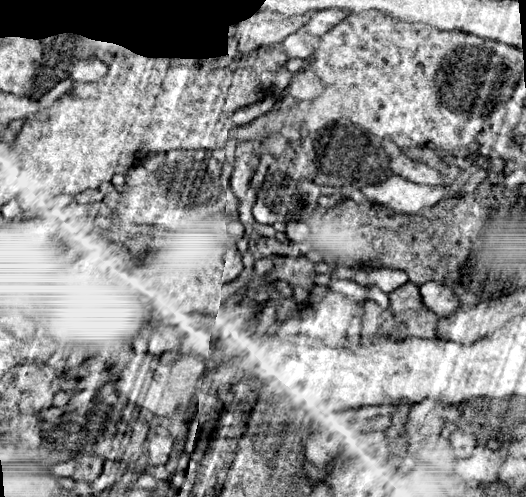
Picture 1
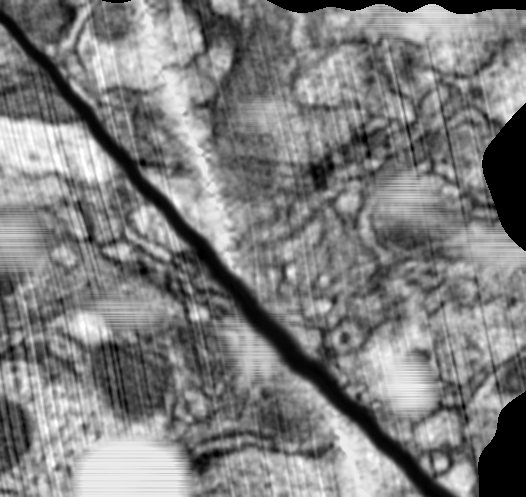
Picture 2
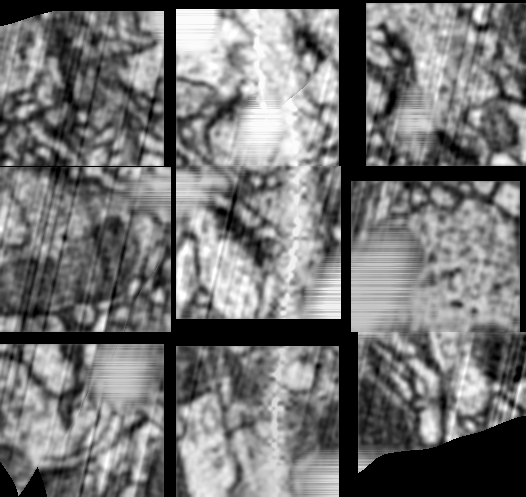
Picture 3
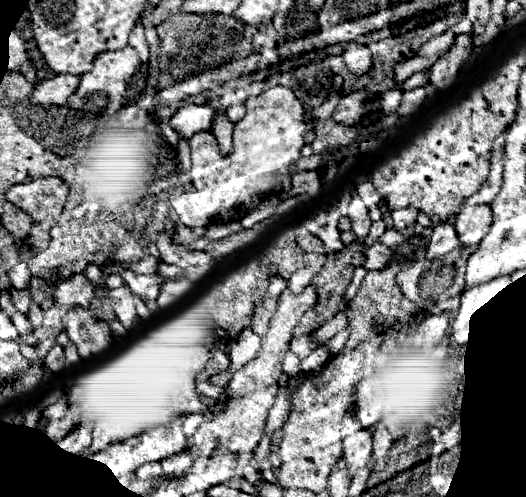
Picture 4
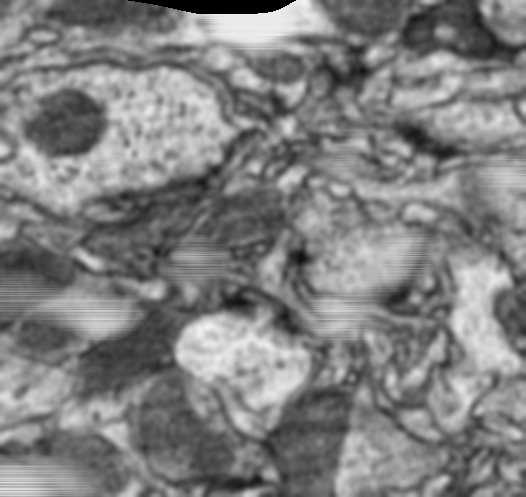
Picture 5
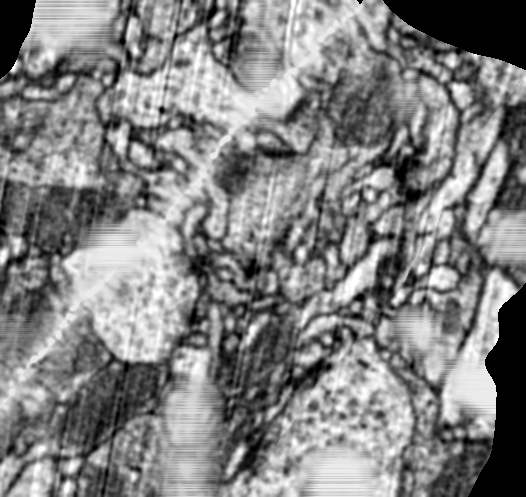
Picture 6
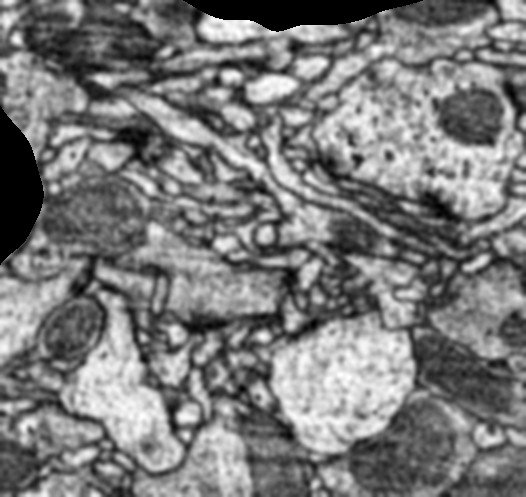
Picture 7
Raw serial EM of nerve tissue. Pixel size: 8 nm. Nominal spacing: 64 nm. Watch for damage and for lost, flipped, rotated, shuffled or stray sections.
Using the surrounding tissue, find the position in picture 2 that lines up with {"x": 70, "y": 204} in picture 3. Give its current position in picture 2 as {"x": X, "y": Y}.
{"x": 312, "y": 154}

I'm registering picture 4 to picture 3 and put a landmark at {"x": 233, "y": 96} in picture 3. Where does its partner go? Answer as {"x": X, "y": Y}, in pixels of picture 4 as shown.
{"x": 214, "y": 338}

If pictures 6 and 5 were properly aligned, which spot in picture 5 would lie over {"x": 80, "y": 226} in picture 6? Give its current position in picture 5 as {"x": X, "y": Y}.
{"x": 309, "y": 425}

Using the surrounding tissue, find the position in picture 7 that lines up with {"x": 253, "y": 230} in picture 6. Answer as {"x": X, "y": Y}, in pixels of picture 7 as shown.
{"x": 252, "y": 287}

